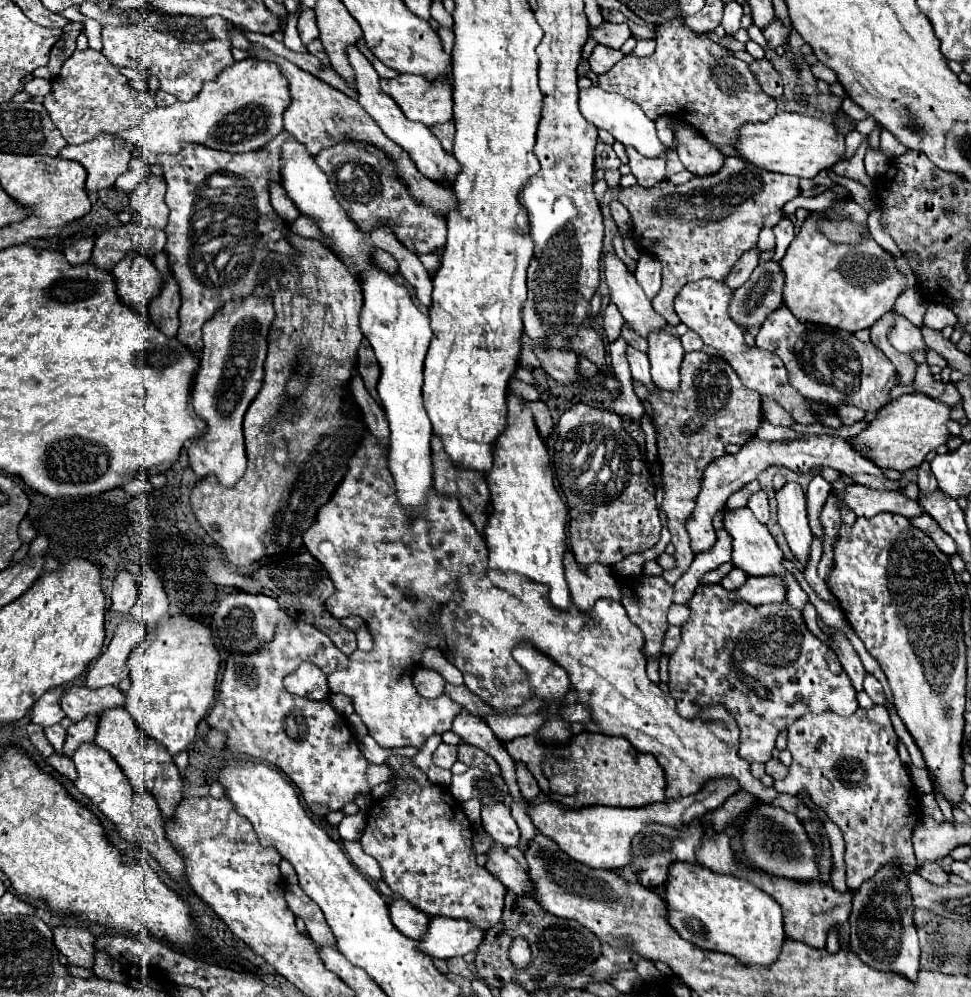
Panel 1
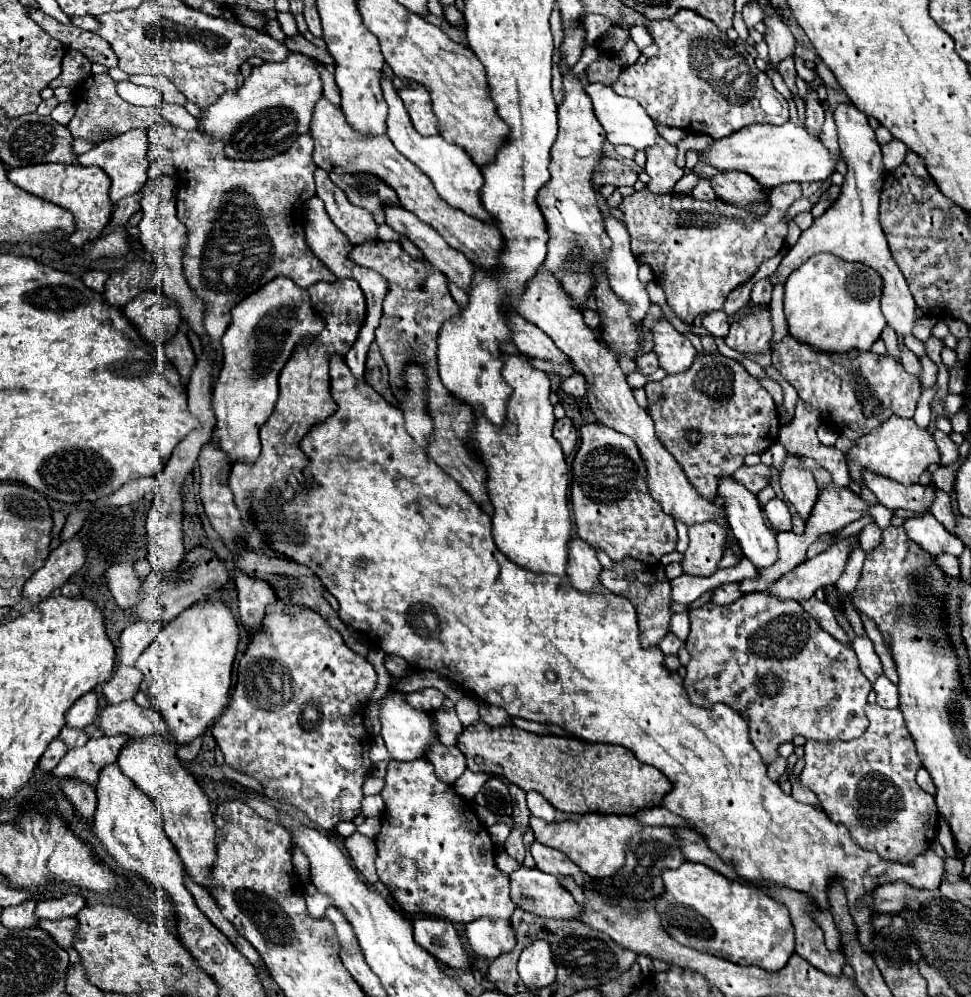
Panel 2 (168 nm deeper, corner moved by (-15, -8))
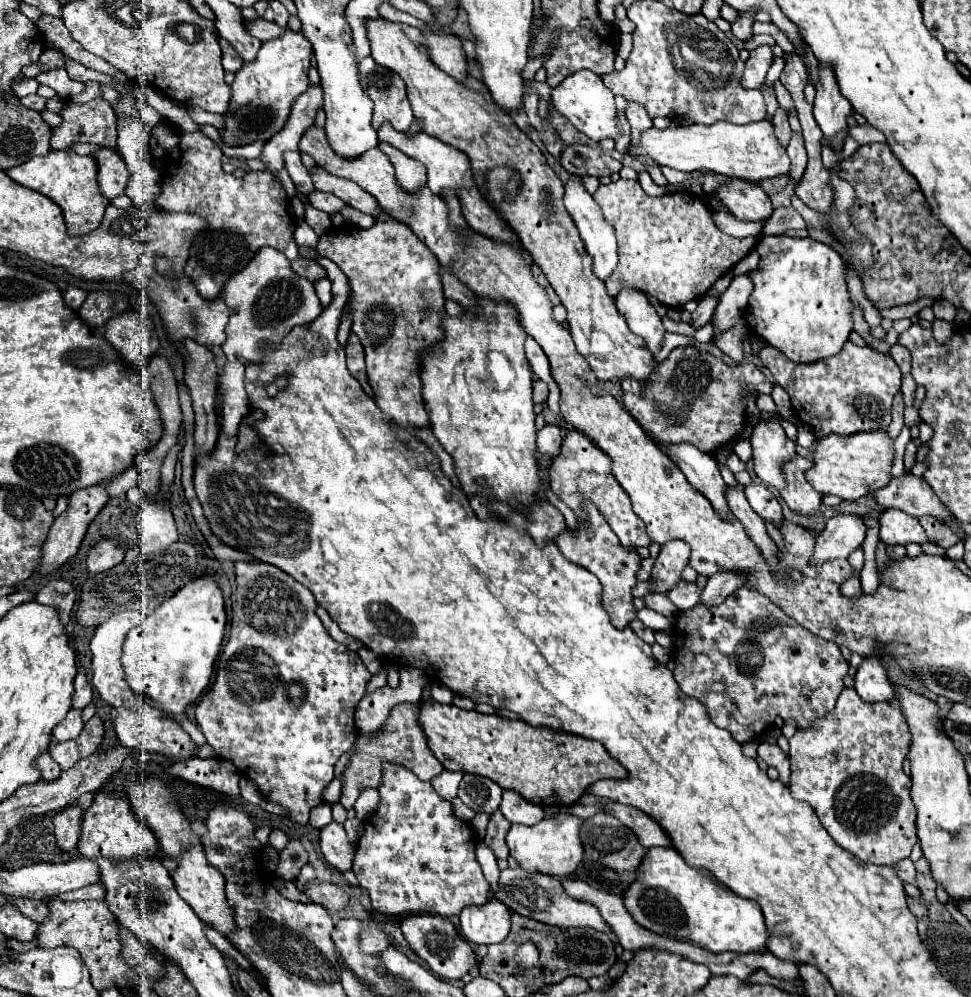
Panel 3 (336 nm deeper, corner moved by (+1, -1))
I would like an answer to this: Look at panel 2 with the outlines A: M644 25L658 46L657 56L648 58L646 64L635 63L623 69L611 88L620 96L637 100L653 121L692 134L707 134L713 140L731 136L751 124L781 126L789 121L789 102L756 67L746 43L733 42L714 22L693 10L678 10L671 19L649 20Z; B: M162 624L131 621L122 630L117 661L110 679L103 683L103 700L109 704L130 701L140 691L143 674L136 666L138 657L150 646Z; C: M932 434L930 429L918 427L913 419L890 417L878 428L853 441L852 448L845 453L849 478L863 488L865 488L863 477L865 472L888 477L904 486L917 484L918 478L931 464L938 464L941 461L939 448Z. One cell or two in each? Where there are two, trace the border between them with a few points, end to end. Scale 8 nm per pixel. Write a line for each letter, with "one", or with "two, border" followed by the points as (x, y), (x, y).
A: one
B: one
C: one

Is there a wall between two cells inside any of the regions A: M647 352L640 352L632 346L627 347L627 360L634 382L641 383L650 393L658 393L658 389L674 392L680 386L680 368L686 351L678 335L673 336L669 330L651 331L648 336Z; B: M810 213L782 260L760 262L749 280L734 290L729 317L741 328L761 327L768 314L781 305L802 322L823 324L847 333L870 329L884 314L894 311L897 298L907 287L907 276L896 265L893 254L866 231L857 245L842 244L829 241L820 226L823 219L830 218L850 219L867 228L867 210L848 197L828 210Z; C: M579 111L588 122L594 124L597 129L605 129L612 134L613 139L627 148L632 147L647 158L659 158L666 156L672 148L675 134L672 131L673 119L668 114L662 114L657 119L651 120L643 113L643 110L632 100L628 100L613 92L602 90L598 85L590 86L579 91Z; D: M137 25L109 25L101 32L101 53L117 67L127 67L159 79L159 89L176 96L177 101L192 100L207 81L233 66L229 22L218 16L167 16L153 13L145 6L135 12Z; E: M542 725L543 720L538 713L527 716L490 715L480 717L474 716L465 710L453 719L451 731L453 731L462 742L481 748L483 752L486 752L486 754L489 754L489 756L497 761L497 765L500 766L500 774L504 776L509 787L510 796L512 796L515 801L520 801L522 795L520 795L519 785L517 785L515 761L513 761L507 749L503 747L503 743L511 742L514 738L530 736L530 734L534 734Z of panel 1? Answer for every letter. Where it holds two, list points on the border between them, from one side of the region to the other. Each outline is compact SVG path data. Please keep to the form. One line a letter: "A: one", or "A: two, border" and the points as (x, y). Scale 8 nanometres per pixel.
A: two, border (646, 352), (649, 361), (650, 377), (658, 388)
B: two, border (780, 262), (780, 268), (784, 273), (782, 290), (782, 302), (784, 304)
C: two, border (654, 121), (656, 135), (667, 150)
D: one
E: two, border (482, 717), (492, 733), (502, 743)

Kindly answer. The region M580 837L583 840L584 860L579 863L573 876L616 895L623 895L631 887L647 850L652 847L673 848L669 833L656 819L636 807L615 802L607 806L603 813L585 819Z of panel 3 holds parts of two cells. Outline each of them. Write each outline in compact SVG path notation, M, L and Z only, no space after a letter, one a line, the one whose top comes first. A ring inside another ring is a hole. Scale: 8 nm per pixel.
M615 802L607 806L605 811L607 814L620 819L626 827L635 831L640 844L646 850L652 847L673 848L669 833L663 829L656 819L647 815L644 811L640 811L630 805Z
M604 810L603 813L585 819L580 837L583 840L584 860L579 863L573 876L604 891L623 895L636 879L637 869L647 856L647 850L640 844L636 832Z

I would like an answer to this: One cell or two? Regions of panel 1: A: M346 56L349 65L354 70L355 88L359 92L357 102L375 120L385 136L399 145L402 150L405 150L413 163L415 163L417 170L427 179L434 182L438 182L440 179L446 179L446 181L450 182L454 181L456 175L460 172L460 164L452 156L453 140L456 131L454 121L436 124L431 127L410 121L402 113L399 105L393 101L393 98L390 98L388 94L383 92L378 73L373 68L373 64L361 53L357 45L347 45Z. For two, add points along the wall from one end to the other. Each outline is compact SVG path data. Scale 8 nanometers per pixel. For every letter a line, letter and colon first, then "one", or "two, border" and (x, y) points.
A: two, border (429, 127), (428, 130), (441, 146), (451, 153)

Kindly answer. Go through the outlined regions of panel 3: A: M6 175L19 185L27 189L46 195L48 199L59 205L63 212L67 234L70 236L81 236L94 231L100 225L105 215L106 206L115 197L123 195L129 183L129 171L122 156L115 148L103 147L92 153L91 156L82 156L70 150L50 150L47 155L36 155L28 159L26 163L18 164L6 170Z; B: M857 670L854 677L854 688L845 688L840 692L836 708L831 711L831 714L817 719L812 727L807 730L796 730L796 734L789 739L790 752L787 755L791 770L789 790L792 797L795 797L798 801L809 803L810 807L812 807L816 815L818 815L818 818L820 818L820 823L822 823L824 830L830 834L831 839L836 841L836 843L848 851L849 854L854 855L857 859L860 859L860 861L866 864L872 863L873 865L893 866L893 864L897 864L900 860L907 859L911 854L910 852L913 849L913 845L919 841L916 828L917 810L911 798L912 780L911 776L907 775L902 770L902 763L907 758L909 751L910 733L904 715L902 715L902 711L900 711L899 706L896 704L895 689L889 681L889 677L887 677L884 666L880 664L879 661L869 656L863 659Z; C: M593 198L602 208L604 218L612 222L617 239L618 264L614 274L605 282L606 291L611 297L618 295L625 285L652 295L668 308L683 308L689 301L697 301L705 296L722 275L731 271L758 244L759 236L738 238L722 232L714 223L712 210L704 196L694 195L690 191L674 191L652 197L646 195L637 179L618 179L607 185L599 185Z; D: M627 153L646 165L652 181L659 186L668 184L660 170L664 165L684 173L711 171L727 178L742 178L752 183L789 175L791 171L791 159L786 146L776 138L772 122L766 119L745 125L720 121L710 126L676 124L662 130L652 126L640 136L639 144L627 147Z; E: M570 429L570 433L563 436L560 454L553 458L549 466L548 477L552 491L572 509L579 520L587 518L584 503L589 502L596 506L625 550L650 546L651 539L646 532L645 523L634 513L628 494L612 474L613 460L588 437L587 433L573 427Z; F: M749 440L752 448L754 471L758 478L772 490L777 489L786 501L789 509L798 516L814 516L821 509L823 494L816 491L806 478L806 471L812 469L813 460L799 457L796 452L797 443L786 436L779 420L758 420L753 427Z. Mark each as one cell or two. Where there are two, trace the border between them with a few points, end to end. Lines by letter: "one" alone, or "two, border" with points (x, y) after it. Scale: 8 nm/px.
A: two, border (91, 155), (96, 163), (96, 182), (99, 190), (111, 201)
B: two, border (853, 688), (867, 702), (895, 701)
C: one
D: two, border (631, 154), (646, 155), (660, 166)
E: one
F: two, border (797, 454), (790, 458), (782, 468), (787, 484), (779, 491)

